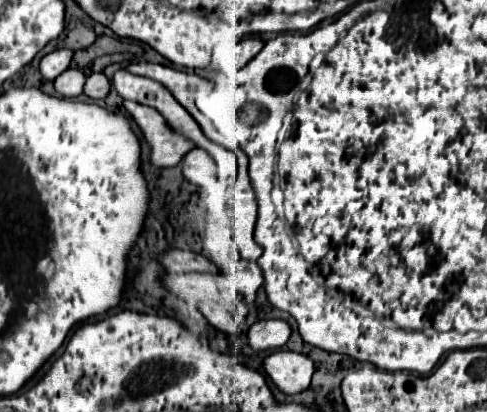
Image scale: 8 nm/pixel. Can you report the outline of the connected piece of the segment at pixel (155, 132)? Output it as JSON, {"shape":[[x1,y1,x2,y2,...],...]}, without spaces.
{"shape":[[123,101,125,111,133,117,137,127,141,129,147,145,149,145,149,161,153,167,173,167,177,165,187,151,191,151,195,145,189,143,189,139,181,135,173,135,169,127,165,127,165,121,157,111,151,107,139,105,135,101]]}

